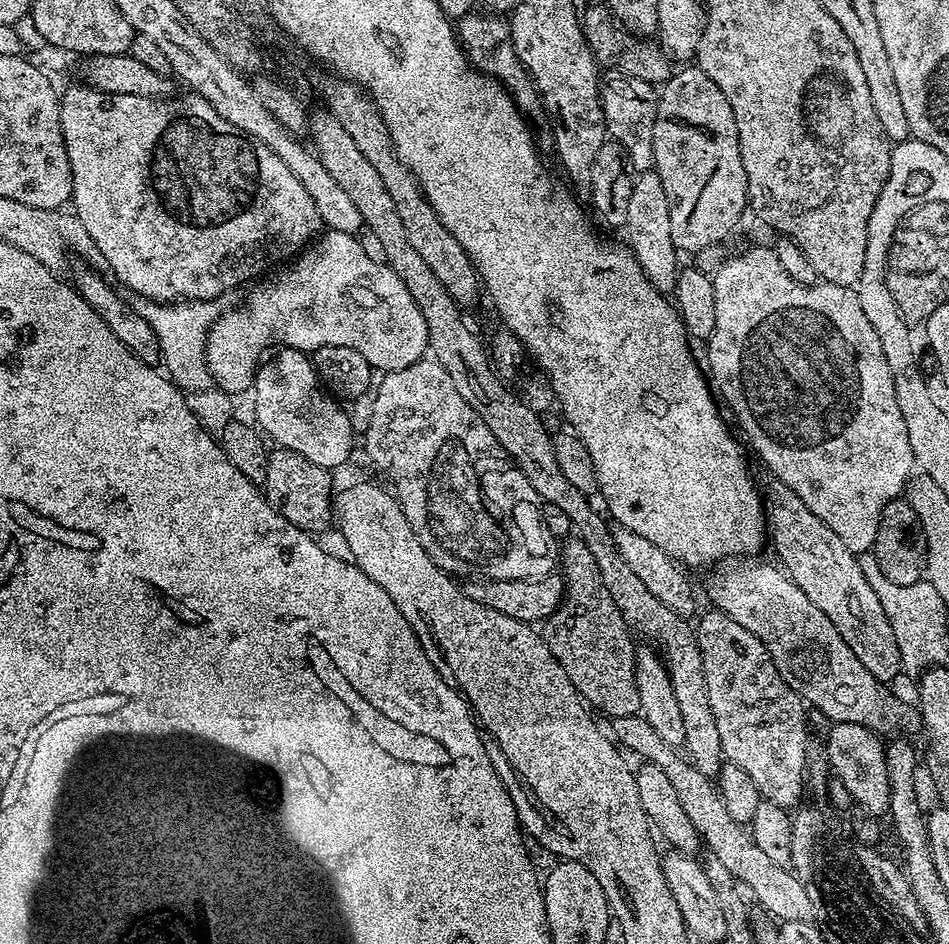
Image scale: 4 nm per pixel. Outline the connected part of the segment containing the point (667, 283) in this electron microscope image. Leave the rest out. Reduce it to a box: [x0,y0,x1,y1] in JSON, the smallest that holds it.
[622,171,678,294]

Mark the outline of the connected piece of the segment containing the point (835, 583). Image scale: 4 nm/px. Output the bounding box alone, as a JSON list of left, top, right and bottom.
[764,478,902,685]

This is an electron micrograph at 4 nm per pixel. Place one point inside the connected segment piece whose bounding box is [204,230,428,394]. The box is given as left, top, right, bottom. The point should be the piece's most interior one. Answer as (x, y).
(337, 295)

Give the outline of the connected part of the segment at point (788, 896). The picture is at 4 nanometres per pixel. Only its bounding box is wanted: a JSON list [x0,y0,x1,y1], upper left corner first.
[611,716,816,922]

